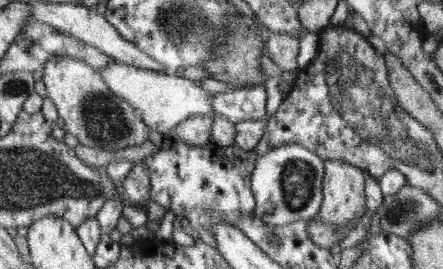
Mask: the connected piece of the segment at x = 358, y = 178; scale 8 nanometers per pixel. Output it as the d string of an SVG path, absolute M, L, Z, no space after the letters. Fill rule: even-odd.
M324 160L323 166L324 196L317 216L319 222L335 225L335 229L343 229L365 209L366 173L343 160Z

